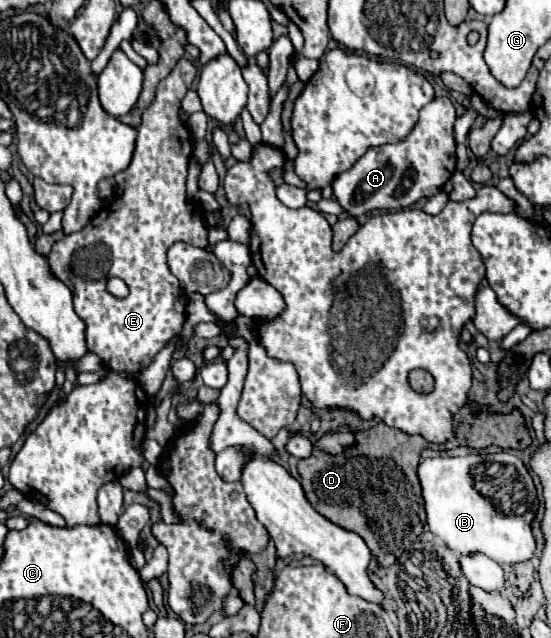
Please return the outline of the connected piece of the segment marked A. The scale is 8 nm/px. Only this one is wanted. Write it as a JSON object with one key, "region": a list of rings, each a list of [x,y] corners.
{"region":[[[448,97],[434,99],[420,111],[420,119],[412,133],[394,145],[368,149],[352,169],[332,181],[334,199],[350,217],[362,217],[370,211],[406,209],[420,199],[430,199],[442,191],[444,183],[456,171],[456,141],[454,141],[456,111]]]}

